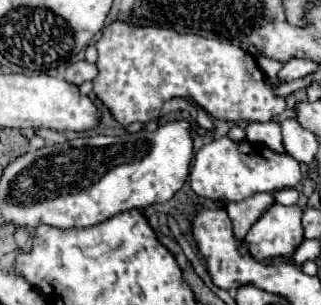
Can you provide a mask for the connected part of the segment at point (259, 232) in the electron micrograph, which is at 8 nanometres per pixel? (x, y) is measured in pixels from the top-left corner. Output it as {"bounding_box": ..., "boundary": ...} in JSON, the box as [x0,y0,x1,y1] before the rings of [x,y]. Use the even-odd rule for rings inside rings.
{"bounding_box":[247,204,303,258],"boundary":[[[273,204],[249,230],[247,246],[253,258],[289,258],[303,242],[303,212],[299,206]]]}

